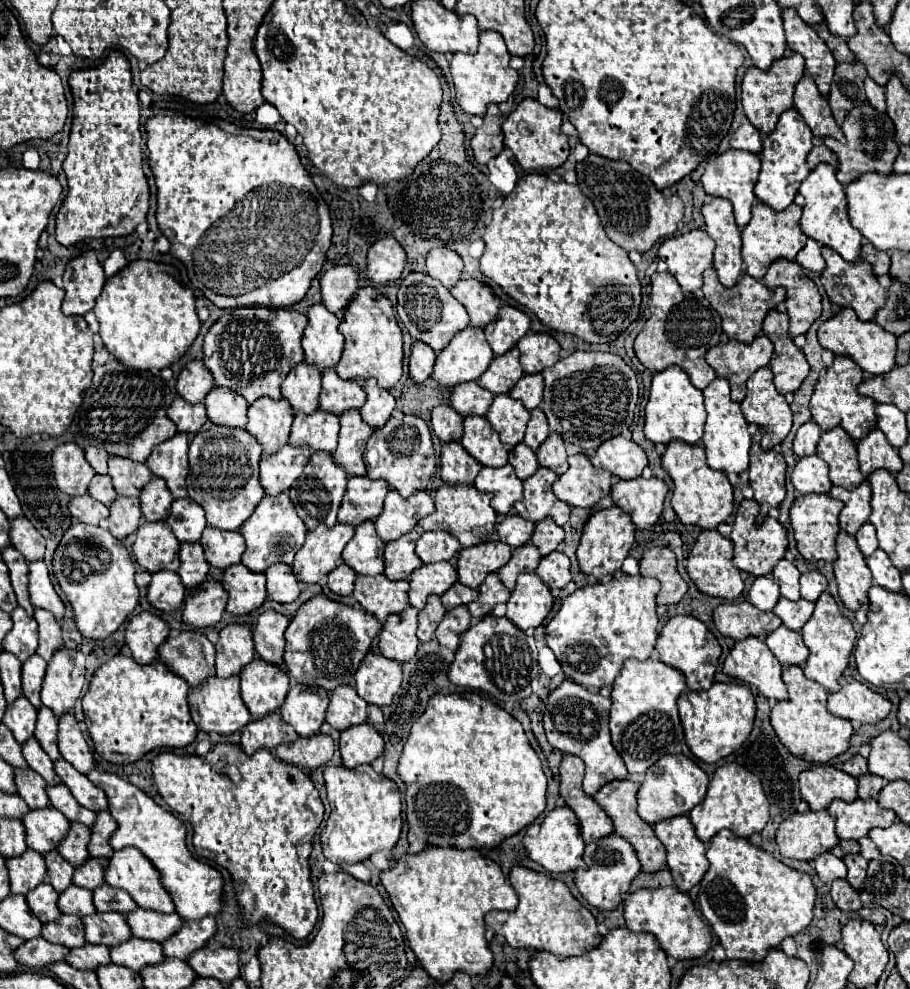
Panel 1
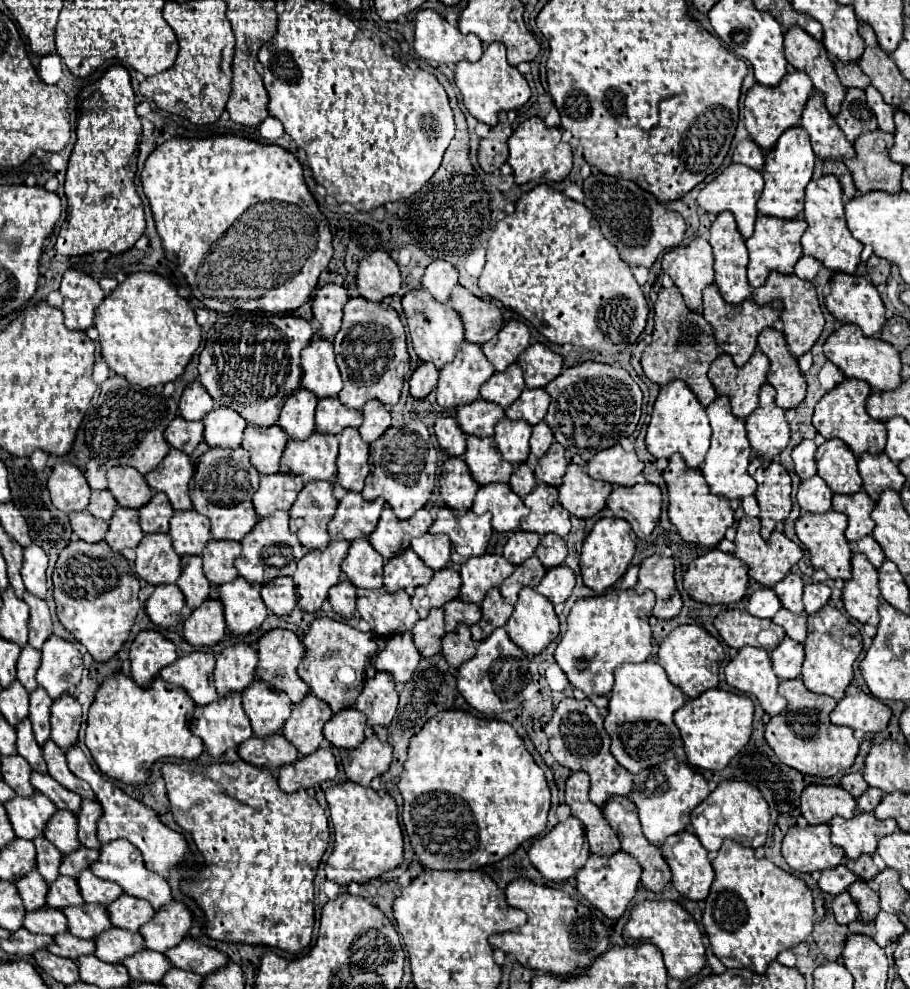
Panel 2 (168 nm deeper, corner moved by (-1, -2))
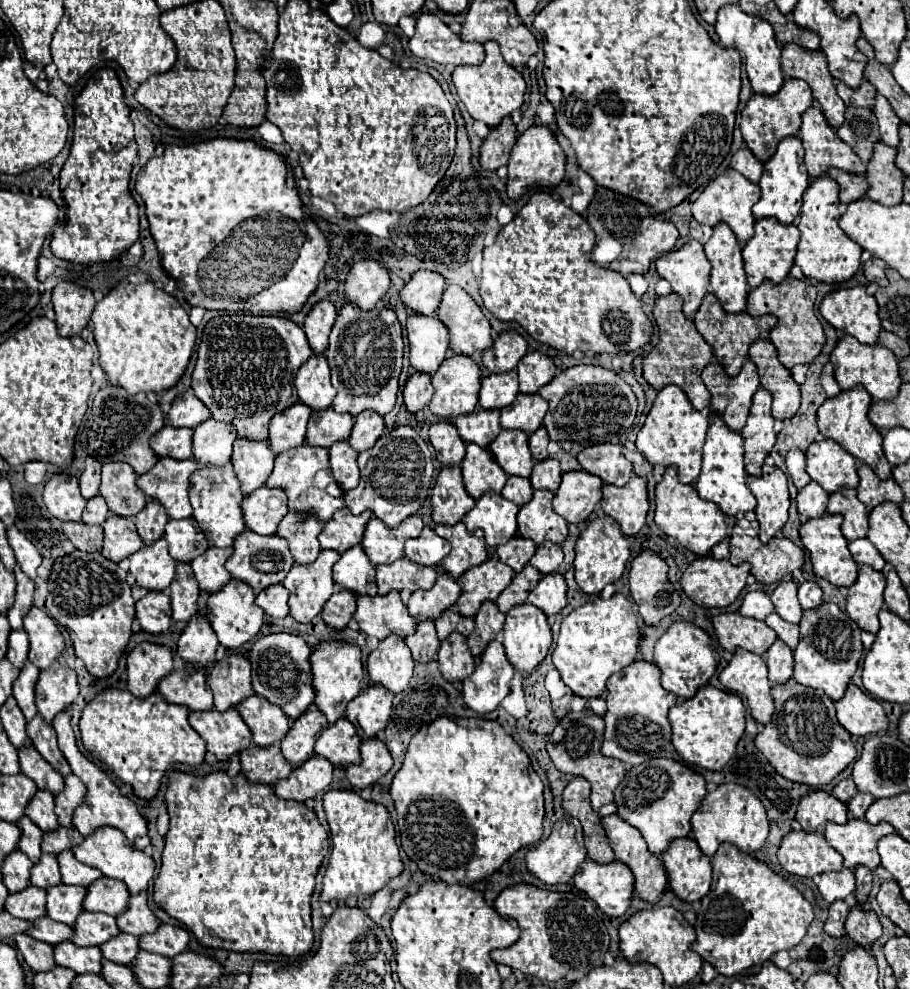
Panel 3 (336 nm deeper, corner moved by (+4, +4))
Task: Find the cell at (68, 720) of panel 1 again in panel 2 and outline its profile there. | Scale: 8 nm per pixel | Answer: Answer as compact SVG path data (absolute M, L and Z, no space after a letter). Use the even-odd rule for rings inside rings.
M64 694L52 704L52 712L50 712L52 736L50 738L64 752L68 752L78 740L80 718L82 718L82 706L72 694Z

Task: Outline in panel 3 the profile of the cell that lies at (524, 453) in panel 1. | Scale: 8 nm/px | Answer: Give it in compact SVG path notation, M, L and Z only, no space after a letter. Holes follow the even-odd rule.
M509 476L505 488L501 490L501 496L511 500L517 506L523 506L525 502L529 502L529 498L533 496L533 488L531 482L527 478L517 478L517 476Z

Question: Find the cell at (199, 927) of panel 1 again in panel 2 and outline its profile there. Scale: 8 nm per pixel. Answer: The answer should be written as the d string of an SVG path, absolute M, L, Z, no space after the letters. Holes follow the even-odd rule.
M172 902L154 914L154 920L140 928L142 938L146 940L146 948L156 952L166 952L180 944L194 922L194 914L184 902Z

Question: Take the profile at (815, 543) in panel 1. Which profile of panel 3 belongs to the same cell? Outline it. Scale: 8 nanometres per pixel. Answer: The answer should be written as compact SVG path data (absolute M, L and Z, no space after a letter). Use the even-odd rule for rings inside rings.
M823 514L821 518L815 518L815 520L807 520L799 534L801 534L801 540L803 540L803 546L809 550L811 554L811 564L813 564L813 572L819 576L819 578L825 578L827 582L831 582L833 586L841 588L841 586L851 586L855 580L857 580L857 570L859 566L855 564L855 560L851 558L849 554L849 548L847 548L847 540L843 538L841 534L841 514Z

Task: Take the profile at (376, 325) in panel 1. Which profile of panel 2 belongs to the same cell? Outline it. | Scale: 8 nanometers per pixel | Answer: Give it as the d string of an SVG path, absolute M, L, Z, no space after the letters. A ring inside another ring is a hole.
M362 296L350 298L344 306L342 328L334 336L334 352L344 380L344 388L338 394L342 404L362 410L372 398L378 398L384 404L398 402L404 378L410 370L410 356L406 350L404 326L394 308L384 302L370 302Z

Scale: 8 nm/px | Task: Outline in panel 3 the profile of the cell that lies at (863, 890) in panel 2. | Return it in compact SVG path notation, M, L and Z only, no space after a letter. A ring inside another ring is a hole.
M853 906L849 912L849 918L845 922L845 932L847 936L857 944L857 946L871 946L883 932L881 932L881 922L873 910L863 910L859 906Z

